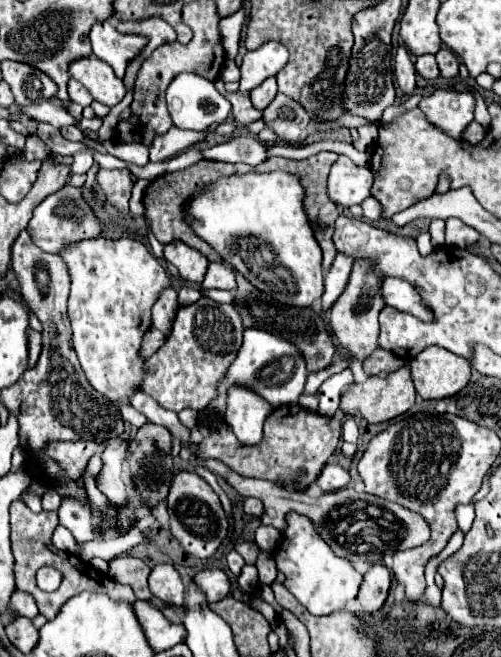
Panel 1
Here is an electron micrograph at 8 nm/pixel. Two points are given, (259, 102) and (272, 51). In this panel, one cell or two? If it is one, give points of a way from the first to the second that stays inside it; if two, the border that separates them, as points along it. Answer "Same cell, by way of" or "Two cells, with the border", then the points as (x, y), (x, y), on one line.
Two cells, with the border (249, 94), (252, 90), (254, 90), (254, 88), (261, 86), (264, 80), (267, 80), (271, 77), (276, 77)

